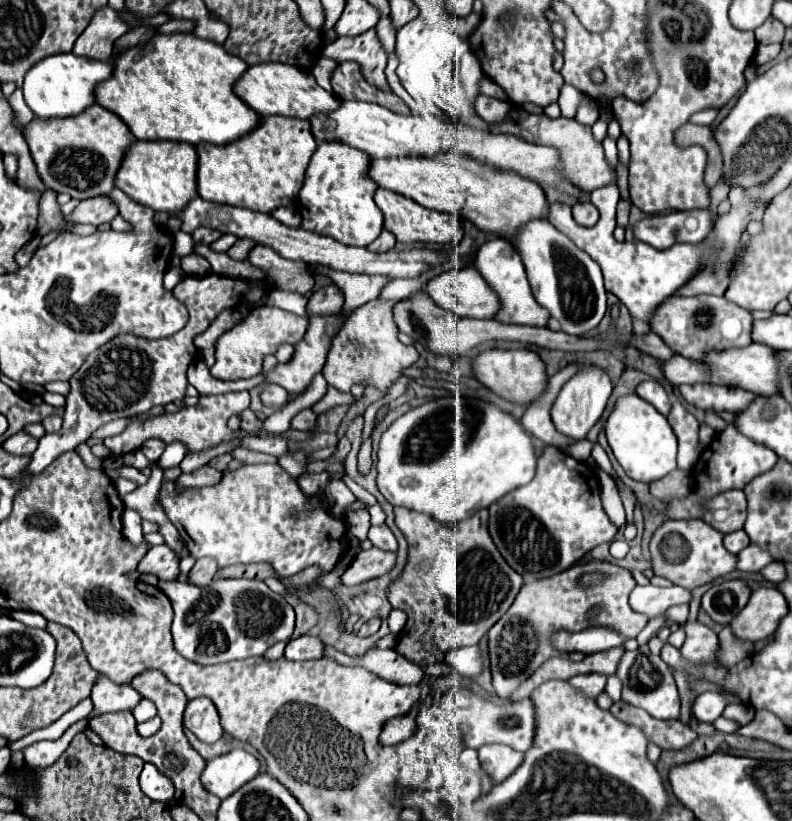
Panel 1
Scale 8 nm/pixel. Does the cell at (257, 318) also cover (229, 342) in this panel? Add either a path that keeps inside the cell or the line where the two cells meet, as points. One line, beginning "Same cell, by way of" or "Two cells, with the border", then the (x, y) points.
Same cell, by way of (247, 336)

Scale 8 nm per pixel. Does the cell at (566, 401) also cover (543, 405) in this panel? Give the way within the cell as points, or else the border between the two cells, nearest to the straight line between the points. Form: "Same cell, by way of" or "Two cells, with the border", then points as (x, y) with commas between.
Two cells, with the border (574, 441), (557, 432), (550, 417), (550, 411), (561, 388), (577, 374), (580, 366)

